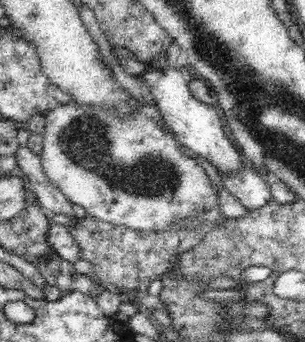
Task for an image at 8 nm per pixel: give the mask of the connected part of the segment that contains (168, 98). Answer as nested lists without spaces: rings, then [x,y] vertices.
[[[175,69],[145,71],[143,83],[153,91],[156,107],[159,107],[164,122],[181,145],[191,149],[195,155],[208,159],[209,163],[215,165],[222,173],[227,173],[227,171],[233,173],[233,171],[239,171],[247,166],[244,165],[237,146],[233,145],[231,138],[227,137],[223,131],[216,106],[197,101],[191,96],[187,83],[181,77],[181,71],[175,71]]]

